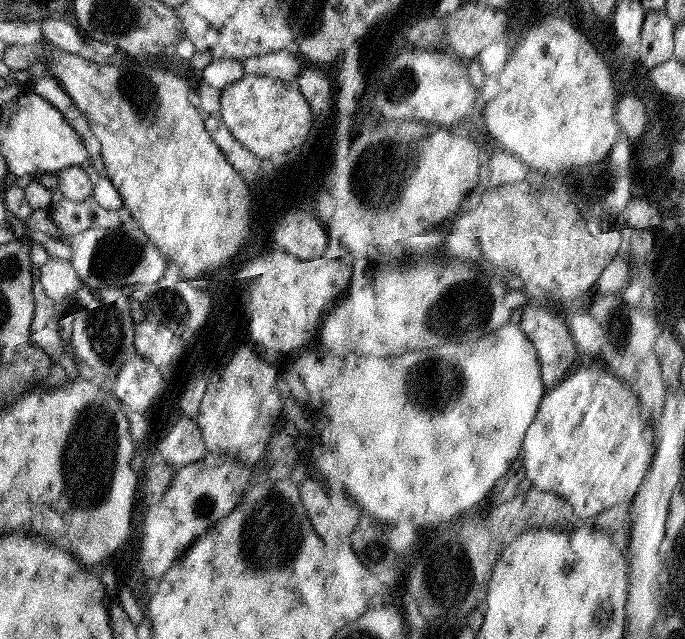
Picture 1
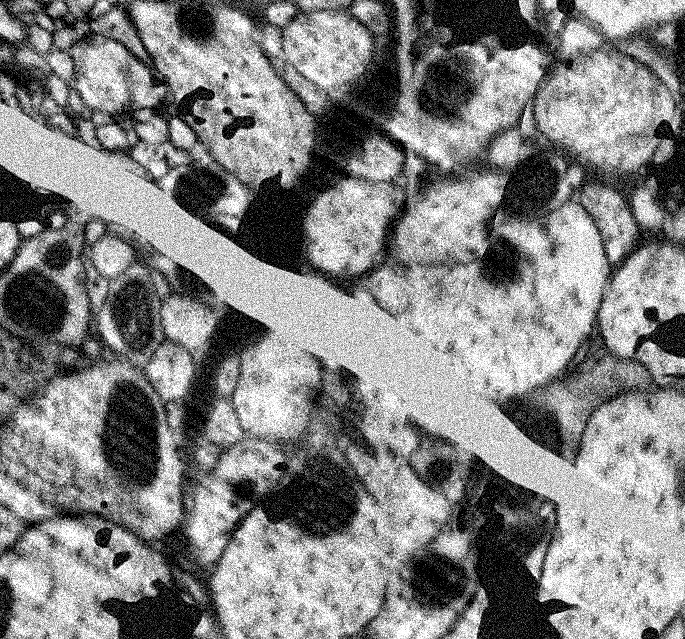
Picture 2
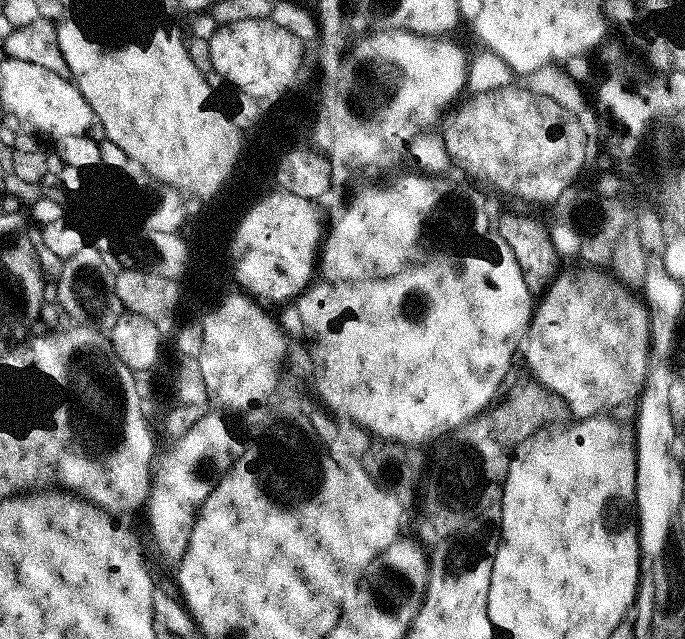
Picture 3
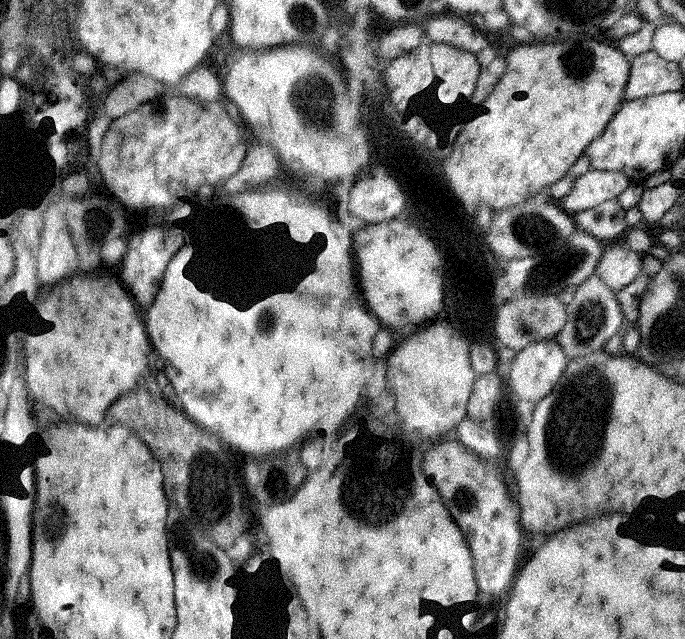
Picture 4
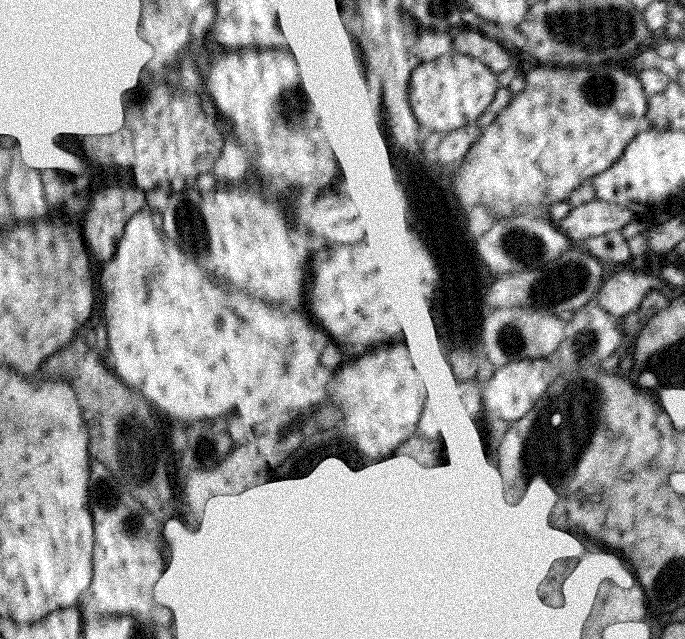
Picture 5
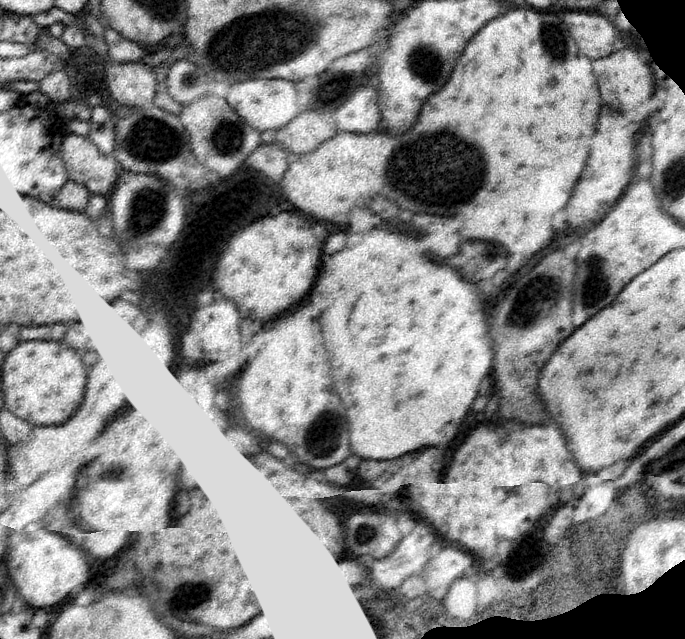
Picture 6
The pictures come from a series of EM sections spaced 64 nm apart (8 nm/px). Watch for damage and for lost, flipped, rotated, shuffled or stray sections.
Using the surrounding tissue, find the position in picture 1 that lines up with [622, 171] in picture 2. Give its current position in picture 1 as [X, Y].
[562, 294]

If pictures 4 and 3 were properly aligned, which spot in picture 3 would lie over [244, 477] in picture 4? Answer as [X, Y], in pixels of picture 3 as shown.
[424, 461]

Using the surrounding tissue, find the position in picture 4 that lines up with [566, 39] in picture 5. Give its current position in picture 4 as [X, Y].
[544, 14]

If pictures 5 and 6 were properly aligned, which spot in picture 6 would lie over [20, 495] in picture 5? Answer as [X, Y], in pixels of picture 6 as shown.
[662, 352]

